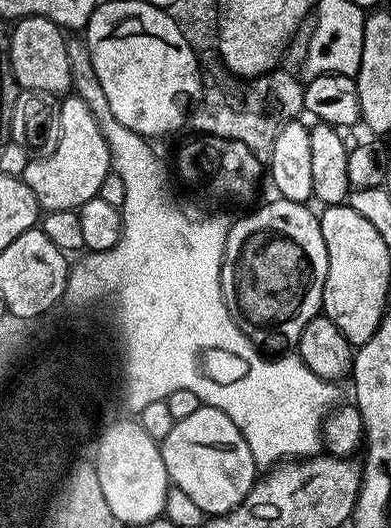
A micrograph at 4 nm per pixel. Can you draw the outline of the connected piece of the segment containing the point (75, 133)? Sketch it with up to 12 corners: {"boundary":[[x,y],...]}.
{"boundary":[[75,94],[61,100],[59,146],[21,179],[38,209],[99,196],[111,154]]}

